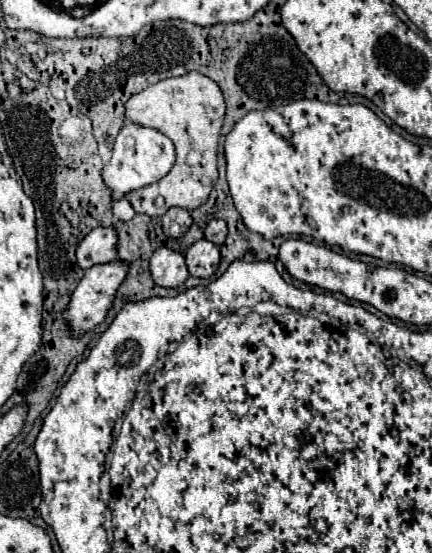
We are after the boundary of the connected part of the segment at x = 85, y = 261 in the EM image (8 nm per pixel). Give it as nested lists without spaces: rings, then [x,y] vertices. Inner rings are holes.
[[[94,228],[80,244],[76,260],[80,268],[92,268],[94,264],[104,264],[118,258],[118,232],[116,228]]]

